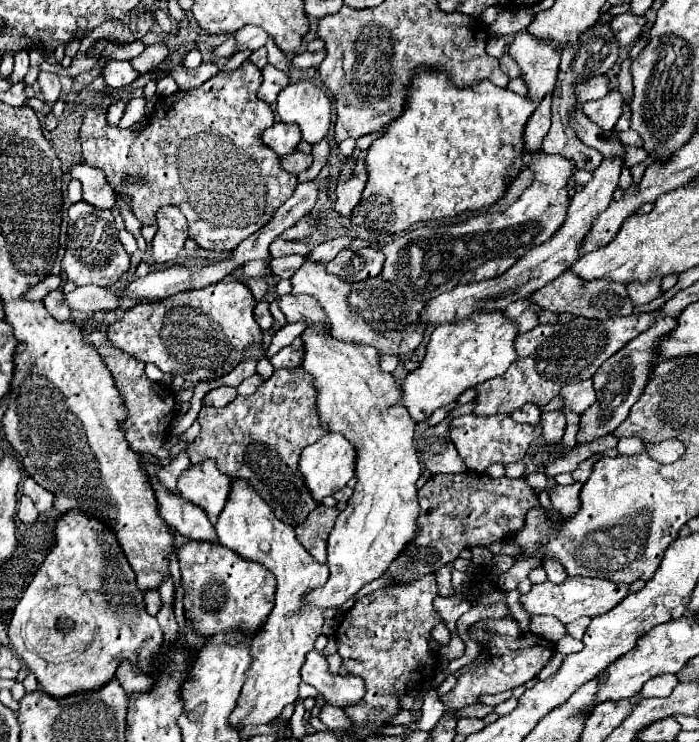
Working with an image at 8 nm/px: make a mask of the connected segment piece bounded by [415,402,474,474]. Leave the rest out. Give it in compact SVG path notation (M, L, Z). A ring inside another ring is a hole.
M473 402L457 405L457 410L451 416L447 416L437 426L427 428L417 438L415 444L419 450L419 458L431 474L459 474L459 472L467 470L465 462L461 462L461 456L457 454L457 450L449 438L449 422L451 422L451 418L458 415L471 414L473 410Z

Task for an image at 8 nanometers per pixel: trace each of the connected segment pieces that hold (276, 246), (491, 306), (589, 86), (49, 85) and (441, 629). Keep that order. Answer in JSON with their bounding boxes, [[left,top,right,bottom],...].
[[271,238,310,258],[421,156,623,326],[575,76,609,104],[37,72,61,104],[431,620,450,645]]

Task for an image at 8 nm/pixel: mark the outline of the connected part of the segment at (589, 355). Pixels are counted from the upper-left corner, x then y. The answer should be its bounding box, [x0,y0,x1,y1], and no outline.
[475,312,655,414]

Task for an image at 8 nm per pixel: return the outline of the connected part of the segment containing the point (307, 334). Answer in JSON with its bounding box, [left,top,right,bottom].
[301,330,421,610]

